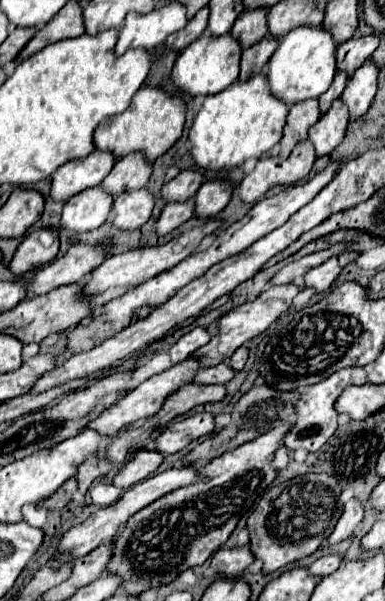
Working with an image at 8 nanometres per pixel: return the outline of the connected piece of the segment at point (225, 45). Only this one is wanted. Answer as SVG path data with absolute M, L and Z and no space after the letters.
M203 33L199 39L195 39L189 47L181 51L181 55L175 61L173 67L173 83L181 93L191 95L207 95L207 93L219 93L227 89L231 83L239 77L239 61L241 61L241 43L239 39L227 35L213 37L209 33Z

